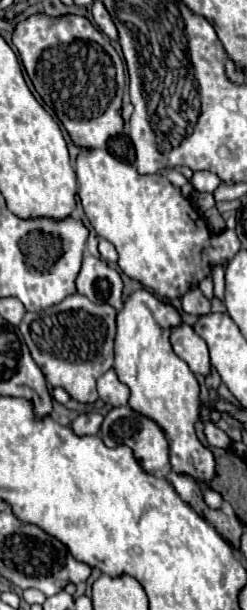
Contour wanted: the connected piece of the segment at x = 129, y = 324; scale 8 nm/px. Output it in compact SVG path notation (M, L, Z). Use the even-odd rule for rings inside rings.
M136 290L126 302L124 308L118 312L118 334L115 338L114 346L114 370L120 378L122 384L126 384L130 388L130 400L128 406L132 410L136 410L138 414L154 420L162 432L166 434L168 442L170 442L170 468L176 474L184 474L196 482L204 482L208 488L204 490L204 502L210 508L220 508L222 506L222 496L210 488L210 480L216 474L216 462L212 452L198 440L196 432L194 432L194 424L198 418L198 402L200 402L200 384L194 376L194 372L188 368L188 364L174 354L168 336L170 336L170 328L180 324L180 314L164 304L162 300L158 300L154 294L150 294L148 290Z

